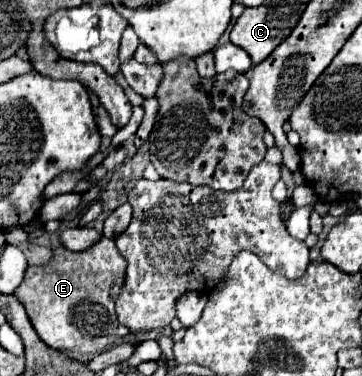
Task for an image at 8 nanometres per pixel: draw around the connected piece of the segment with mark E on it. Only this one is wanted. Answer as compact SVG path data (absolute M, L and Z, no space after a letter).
M104 237L98 245L94 245L92 249L88 249L84 253L72 253L64 247L54 249L50 263L26 269L24 281L16 289L16 297L26 307L26 313L30 317L36 333L40 333L40 337L46 345L50 345L52 349L58 349L58 351L76 349L76 351L84 351L84 353L96 353L96 351L102 351L104 347L112 345L120 337L126 337L126 333L130 333L130 329L120 325L116 319L114 295L112 295L112 287L116 283L120 283L120 287L122 287L124 275L126 275L126 259L116 249L114 239Z

